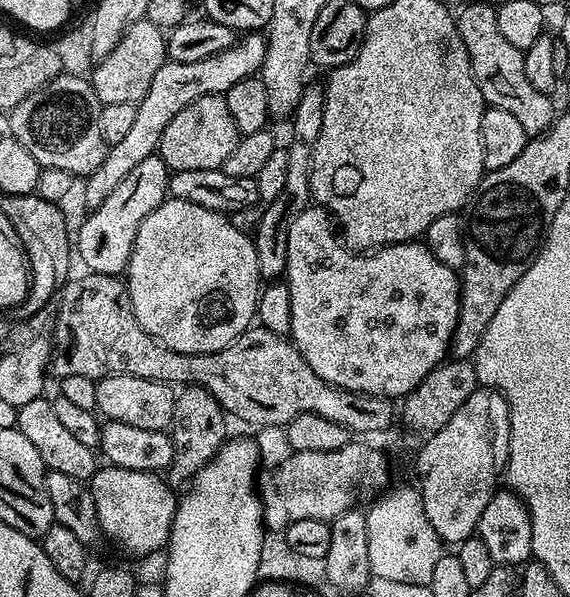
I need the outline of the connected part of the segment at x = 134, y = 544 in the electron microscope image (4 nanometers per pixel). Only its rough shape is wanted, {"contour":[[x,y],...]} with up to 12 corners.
{"contour":[[105,463],[87,484],[106,538],[168,546],[179,497],[164,476]]}

